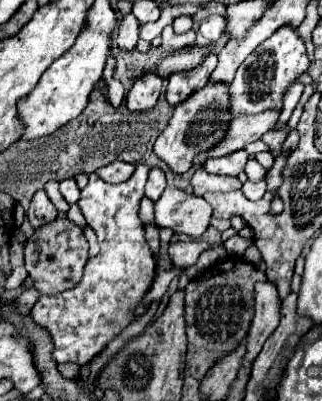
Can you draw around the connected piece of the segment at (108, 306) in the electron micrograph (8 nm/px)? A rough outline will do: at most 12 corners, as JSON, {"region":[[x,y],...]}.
{"region":[[147,166],[77,206],[101,250],[33,322],[57,364],[89,364],[127,324],[157,266],[139,218]]}

